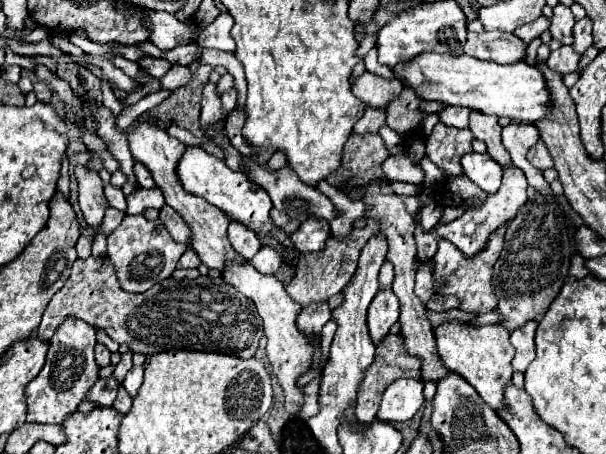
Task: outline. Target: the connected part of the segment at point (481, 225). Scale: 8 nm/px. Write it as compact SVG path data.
M511 166L511 168L507 168L507 172L503 174L503 184L501 184L499 192L487 196L487 200L481 204L481 208L471 208L471 210L467 210L461 218L457 218L457 220L453 220L453 222L449 222L449 224L439 224L437 228L423 230L423 228L419 226L419 214L416 213L415 240L417 240L419 260L423 262L423 260L433 258L435 252L437 252L437 242L439 242L439 240L449 240L449 242L453 242L467 258L479 254L479 252L487 246L489 236L491 236L497 228L505 226L511 218L515 218L519 206L523 206L523 204L527 202L527 186L529 186L529 184L527 184L525 174L523 174L519 168Z

